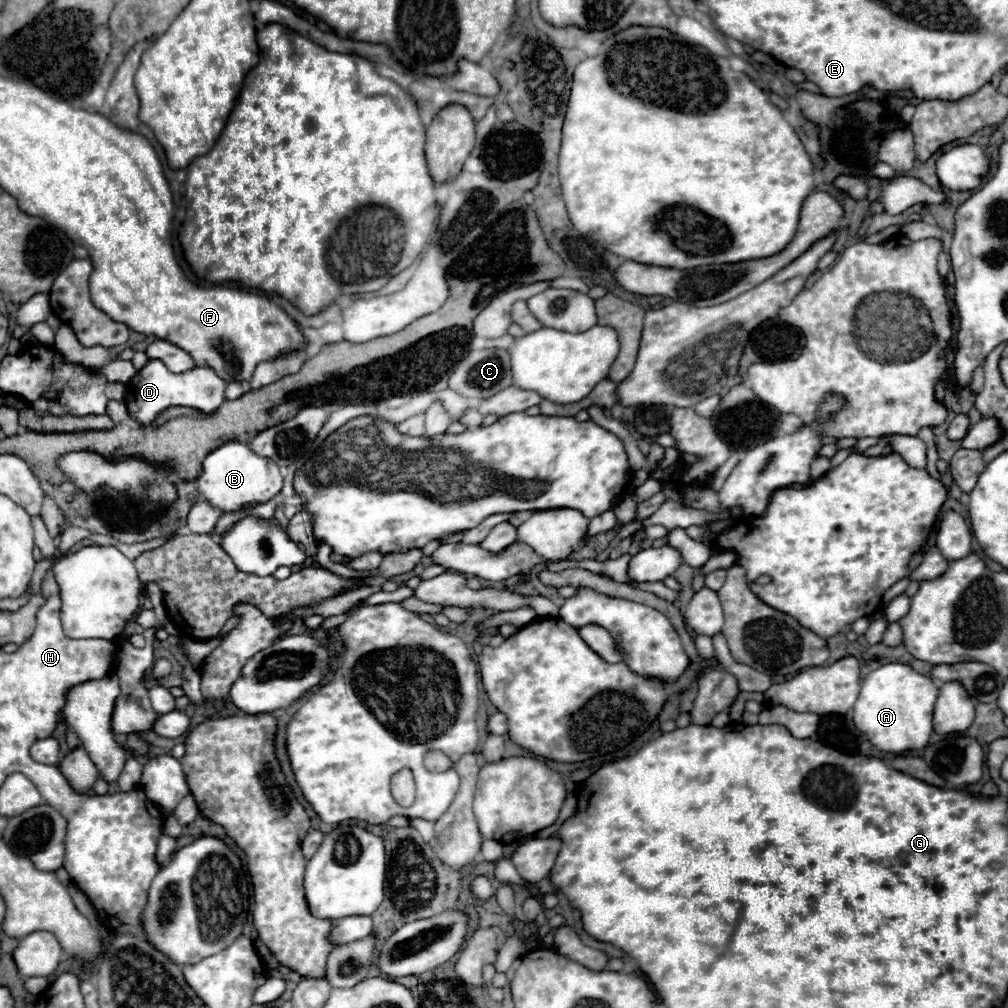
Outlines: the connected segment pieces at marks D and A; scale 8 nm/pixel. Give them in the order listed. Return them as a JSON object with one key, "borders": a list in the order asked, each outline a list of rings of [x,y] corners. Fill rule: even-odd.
{"borders":[[[[148,360],[148,364],[128,382],[128,396],[126,396],[126,406],[128,414],[138,420],[148,424],[154,420],[156,414],[170,406],[190,406],[196,410],[202,410],[206,414],[214,412],[220,408],[224,402],[224,388],[226,382],[212,370],[212,368],[192,368],[190,372],[174,374],[170,372],[164,362],[160,360]]],[[[884,664],[862,680],[860,696],[854,704],[854,724],[868,740],[892,754],[920,750],[932,736],[932,712],[938,688],[932,678],[918,674],[906,664]]]]}

